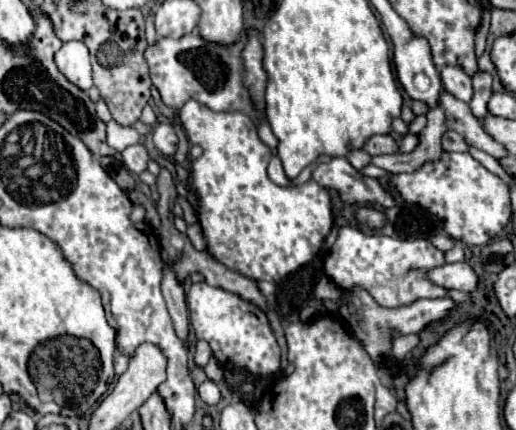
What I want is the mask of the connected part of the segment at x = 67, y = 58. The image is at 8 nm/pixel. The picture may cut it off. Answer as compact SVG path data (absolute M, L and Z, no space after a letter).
M68 41L62 49L54 55L58 69L82 91L88 91L92 83L92 67L90 67L90 53L82 41Z

